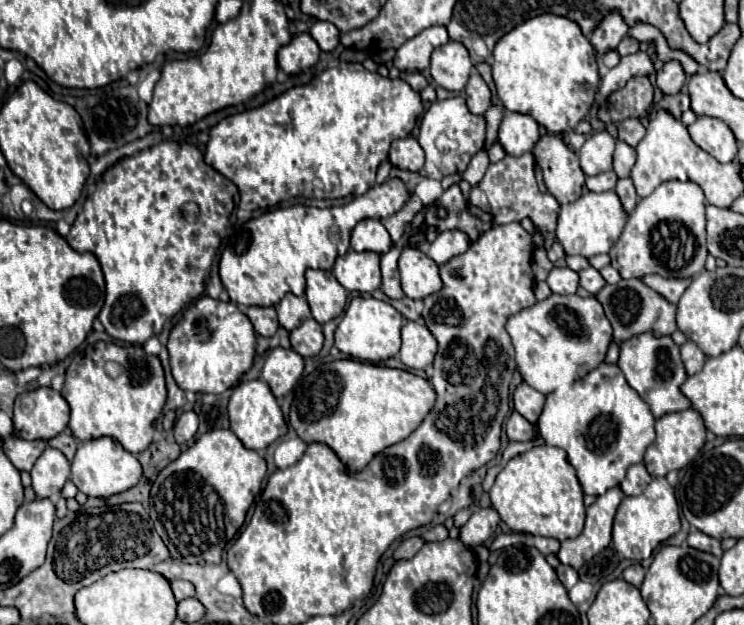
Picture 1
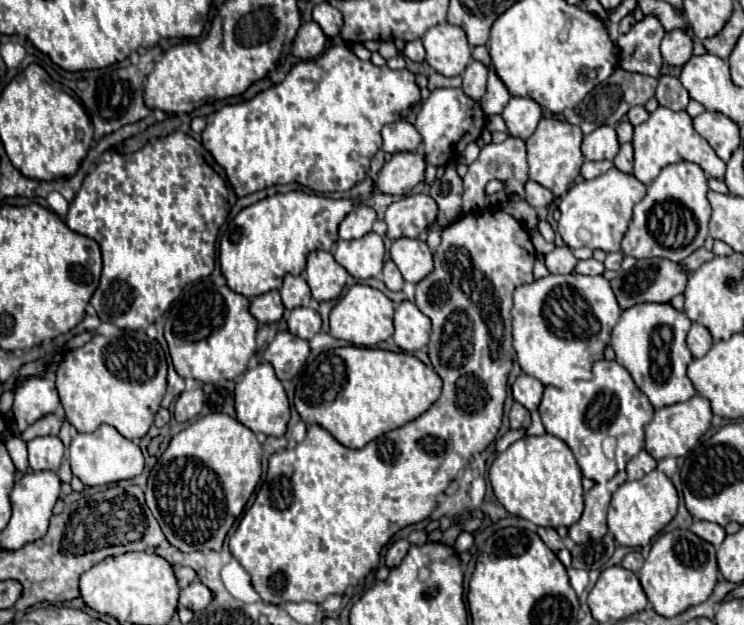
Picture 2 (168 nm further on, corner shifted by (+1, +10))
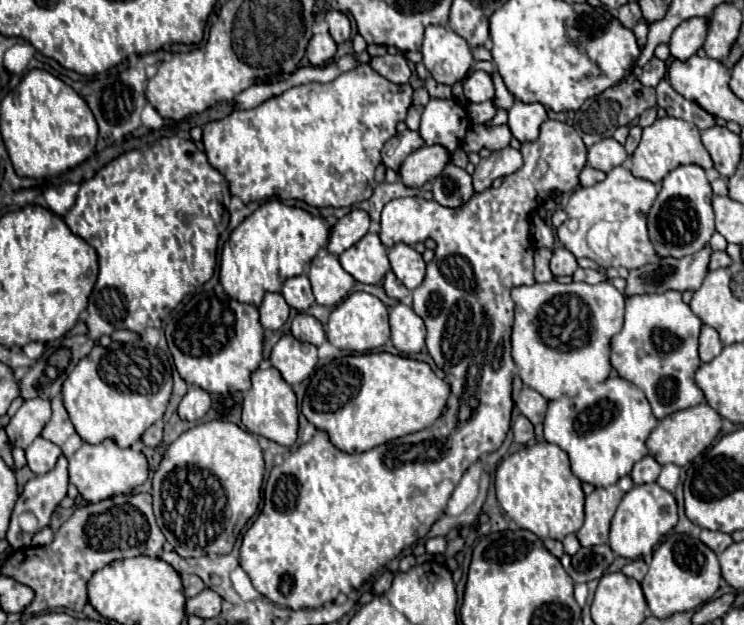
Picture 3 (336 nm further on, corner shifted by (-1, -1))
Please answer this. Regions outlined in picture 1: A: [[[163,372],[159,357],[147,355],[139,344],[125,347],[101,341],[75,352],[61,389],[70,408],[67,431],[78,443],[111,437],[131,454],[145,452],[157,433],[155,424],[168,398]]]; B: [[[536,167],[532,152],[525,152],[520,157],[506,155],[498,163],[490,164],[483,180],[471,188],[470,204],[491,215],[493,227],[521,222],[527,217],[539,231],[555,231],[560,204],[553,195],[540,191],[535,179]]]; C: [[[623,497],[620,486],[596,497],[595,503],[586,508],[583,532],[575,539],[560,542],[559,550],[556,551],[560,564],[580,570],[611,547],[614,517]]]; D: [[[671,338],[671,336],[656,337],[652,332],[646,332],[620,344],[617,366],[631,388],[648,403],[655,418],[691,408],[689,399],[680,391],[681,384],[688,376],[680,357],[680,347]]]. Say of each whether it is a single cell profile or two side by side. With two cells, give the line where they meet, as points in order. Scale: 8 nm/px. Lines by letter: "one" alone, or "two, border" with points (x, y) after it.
A: one
B: one
C: one
D: one

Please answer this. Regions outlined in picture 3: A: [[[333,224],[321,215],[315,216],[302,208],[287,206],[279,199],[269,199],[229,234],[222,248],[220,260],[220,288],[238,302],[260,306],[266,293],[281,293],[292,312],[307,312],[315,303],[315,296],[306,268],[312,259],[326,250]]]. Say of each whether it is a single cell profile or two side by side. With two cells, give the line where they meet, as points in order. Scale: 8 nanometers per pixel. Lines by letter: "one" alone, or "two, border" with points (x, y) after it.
A: two, border (305, 273), (290, 277), (283, 284), (281, 293)

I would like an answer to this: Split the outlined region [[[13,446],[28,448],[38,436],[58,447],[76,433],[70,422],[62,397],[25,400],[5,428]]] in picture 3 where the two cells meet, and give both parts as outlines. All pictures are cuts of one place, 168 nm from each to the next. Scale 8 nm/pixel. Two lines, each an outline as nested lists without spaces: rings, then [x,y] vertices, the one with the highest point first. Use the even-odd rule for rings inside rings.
[[[62,397],[52,398],[51,401],[52,417],[44,425],[40,437],[54,442],[58,447],[76,433],[74,425],[70,422],[68,411],[62,403]]]
[[[47,398],[25,400],[5,428],[10,444],[22,449],[28,448],[32,441],[40,436],[44,425],[51,417],[51,400]]]

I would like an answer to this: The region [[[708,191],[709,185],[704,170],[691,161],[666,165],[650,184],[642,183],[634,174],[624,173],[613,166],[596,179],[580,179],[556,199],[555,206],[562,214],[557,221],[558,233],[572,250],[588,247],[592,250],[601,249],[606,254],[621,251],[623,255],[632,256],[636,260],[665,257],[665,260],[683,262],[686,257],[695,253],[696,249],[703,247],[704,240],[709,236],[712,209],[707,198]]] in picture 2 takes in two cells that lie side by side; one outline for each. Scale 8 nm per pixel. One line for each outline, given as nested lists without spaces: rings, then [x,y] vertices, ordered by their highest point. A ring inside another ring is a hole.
[[[679,161],[662,168],[654,181],[647,184],[645,196],[633,208],[633,218],[629,229],[621,242],[621,253],[640,258],[665,257],[665,260],[683,262],[686,257],[695,253],[696,249],[704,246],[704,240],[709,236],[709,222],[712,214],[707,193],[709,185],[707,176],[700,165],[691,161]]]
[[[613,166],[607,173],[602,173],[599,177],[592,180],[583,180],[575,182],[567,189],[565,194],[556,199],[555,206],[560,209],[562,215],[557,221],[558,233],[564,239],[564,243],[572,250],[579,247],[588,247],[589,249],[601,249],[606,254],[621,251],[621,242],[629,229],[633,218],[633,208],[645,196],[648,186],[642,181],[638,181],[634,174],[624,173]]]

